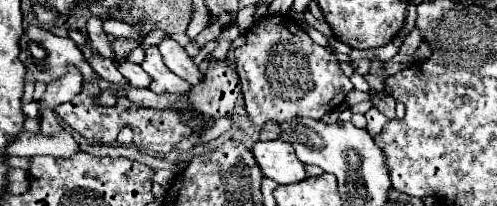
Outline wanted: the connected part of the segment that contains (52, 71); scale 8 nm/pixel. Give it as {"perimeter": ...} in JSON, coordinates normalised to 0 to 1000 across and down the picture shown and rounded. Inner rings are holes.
{"perimeter":[[[60,121],[44,160],[44,189],[40,189],[40,296],[52,316],[52,335],[64,354],[64,374],[72,393],[89,393],[89,403],[105,403],[109,383],[125,374],[133,354],[133,316],[137,306],[157,316],[165,335],[169,393],[185,393],[185,383],[197,374],[185,345],[185,325],[177,316],[177,296],[169,286],[165,248],[153,228],[153,209],[141,180],[117,180],[117,170],[101,160],[101,150],[89,150],[85,131],[72,131],[72,121]]]}

